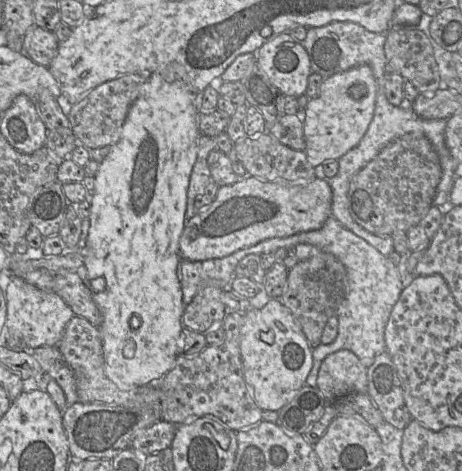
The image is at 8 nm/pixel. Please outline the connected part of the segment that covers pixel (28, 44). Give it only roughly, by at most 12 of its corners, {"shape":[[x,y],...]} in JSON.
{"shape":[[28,28],[22,50],[37,64],[48,67],[58,53],[52,31]]}

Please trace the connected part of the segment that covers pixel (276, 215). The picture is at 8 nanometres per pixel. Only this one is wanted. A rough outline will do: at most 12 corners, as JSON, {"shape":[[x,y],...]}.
{"shape":[[250,176],[188,218],[181,260],[319,229],[328,180]]}

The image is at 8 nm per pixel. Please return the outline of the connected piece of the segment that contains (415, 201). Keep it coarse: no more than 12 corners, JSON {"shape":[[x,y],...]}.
{"shape":[[423,133],[350,180],[354,222],[406,232],[432,206],[439,157]]}

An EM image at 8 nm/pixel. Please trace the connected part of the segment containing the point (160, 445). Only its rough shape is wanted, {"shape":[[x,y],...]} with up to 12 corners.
{"shape":[[159,420],[130,448],[145,455],[171,446],[177,426]]}

